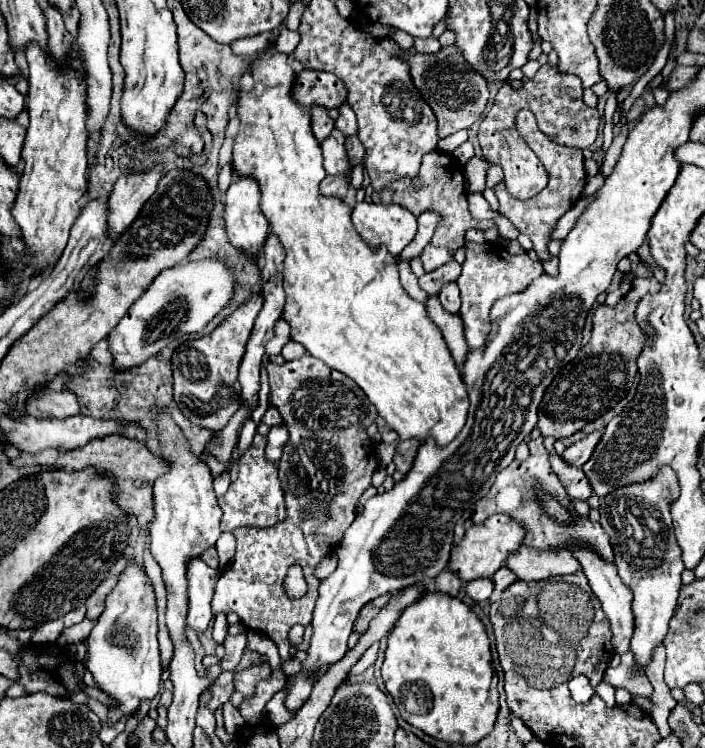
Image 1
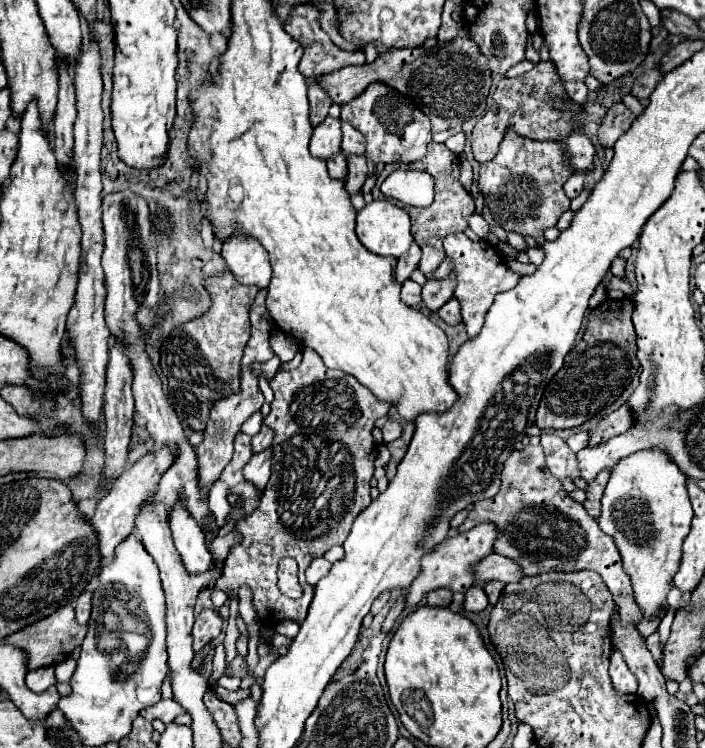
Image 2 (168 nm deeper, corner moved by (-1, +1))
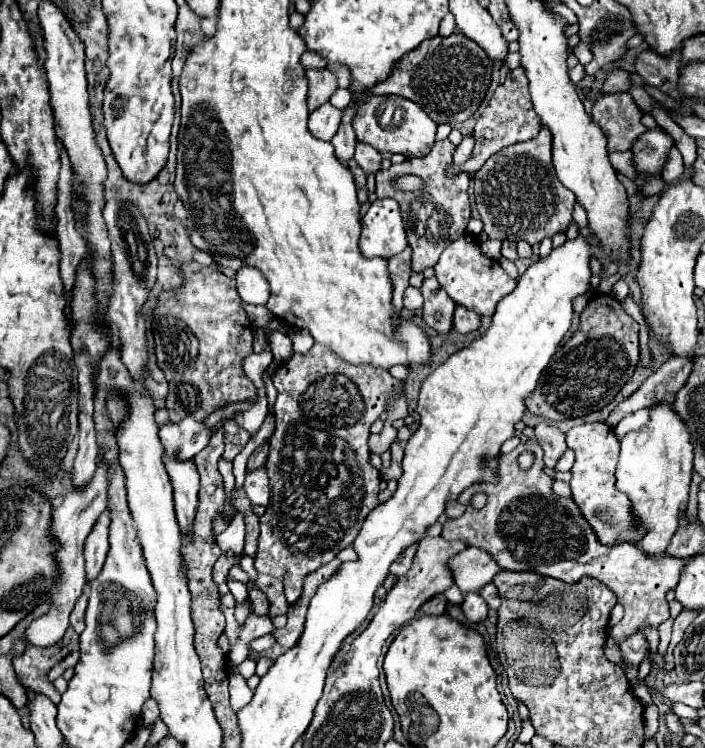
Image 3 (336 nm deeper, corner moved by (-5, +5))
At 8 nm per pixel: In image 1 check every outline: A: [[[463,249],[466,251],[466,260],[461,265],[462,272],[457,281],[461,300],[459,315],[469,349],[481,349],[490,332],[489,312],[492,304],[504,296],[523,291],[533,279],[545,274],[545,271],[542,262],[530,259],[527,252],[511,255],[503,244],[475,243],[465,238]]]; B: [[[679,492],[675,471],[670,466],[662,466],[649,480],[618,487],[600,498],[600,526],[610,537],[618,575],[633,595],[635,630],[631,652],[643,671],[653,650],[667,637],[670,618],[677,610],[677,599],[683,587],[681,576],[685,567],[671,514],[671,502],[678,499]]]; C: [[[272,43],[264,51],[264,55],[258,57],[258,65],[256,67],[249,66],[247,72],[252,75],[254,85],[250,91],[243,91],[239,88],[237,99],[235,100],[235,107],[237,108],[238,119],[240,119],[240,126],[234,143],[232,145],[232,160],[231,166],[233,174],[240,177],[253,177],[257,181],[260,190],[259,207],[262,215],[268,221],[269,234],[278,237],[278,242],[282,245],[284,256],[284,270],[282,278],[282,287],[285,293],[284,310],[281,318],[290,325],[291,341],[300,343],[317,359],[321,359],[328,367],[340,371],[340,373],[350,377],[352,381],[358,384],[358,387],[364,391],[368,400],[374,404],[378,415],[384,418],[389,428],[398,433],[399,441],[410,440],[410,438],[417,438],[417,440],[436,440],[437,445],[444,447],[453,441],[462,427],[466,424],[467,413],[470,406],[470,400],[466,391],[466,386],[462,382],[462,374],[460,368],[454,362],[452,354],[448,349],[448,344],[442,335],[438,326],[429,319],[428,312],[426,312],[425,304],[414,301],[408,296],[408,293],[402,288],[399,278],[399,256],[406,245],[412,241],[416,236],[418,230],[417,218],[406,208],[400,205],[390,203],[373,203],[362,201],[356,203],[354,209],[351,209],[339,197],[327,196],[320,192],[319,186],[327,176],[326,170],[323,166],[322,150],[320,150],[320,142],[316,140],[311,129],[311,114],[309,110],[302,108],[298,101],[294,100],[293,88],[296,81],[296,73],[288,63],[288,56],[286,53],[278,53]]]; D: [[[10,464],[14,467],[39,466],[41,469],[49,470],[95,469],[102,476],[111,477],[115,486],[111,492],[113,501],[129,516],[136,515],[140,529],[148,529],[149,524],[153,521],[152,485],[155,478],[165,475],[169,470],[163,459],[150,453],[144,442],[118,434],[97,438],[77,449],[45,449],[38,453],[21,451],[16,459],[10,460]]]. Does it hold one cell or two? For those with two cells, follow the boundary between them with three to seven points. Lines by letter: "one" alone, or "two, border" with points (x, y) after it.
A: one
B: one
C: two, border (353, 209), (350, 219), (357, 234), (373, 249), (382, 245), (391, 254), (398, 256)
D: one

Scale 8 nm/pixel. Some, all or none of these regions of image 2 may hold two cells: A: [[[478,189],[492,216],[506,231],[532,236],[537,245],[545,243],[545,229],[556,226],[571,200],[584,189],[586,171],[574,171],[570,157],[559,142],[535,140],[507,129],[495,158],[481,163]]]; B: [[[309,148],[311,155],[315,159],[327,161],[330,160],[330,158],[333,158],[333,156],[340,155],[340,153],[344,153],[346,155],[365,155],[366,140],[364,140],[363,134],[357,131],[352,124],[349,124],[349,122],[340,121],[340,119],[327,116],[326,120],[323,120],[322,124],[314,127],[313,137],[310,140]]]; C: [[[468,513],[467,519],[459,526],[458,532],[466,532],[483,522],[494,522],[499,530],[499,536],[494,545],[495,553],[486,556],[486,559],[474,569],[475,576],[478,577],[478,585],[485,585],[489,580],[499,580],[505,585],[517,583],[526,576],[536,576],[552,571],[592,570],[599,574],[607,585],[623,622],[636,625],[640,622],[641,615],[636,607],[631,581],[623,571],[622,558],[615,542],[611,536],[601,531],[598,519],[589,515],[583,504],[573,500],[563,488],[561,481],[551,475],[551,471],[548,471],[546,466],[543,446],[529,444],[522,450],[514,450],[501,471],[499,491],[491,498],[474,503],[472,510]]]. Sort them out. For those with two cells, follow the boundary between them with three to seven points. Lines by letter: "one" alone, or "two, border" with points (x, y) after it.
A: two, border (574, 171), (562, 186), (564, 192), (571, 199)
B: two, border (342, 121), (340, 124), (342, 152)
C: two, border (495, 553), (507, 555), (514, 559), (526, 575)

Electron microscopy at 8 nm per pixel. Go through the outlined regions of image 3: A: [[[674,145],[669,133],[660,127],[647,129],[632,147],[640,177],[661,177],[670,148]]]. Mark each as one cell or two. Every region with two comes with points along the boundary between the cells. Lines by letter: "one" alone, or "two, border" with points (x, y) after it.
A: one

